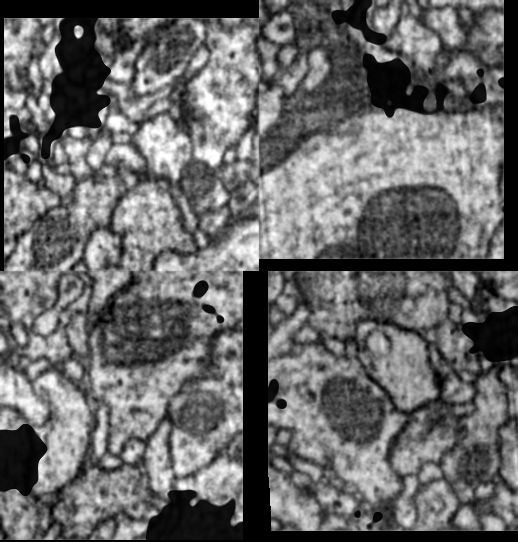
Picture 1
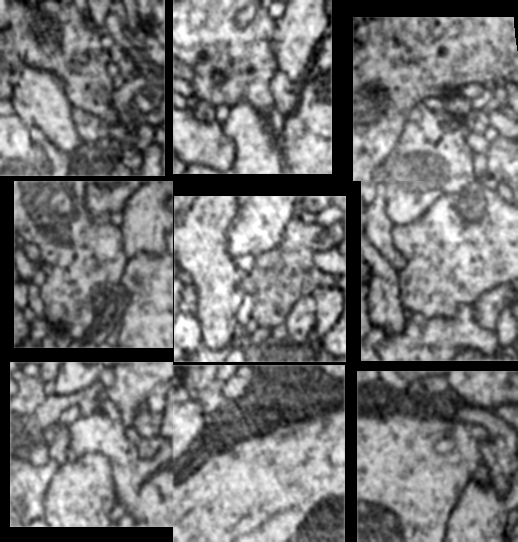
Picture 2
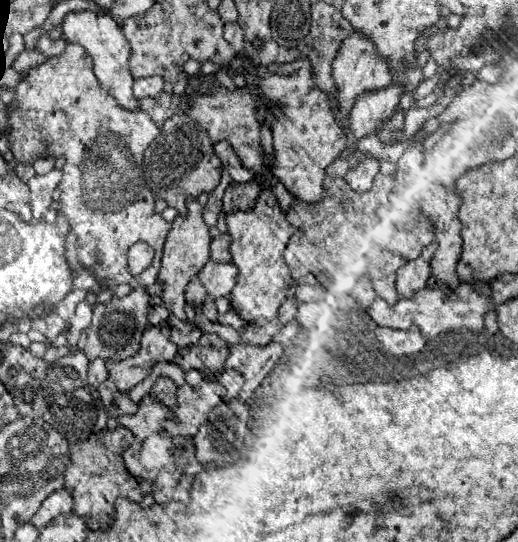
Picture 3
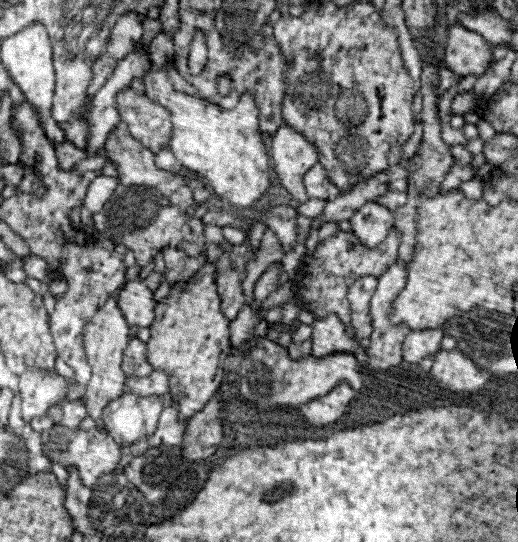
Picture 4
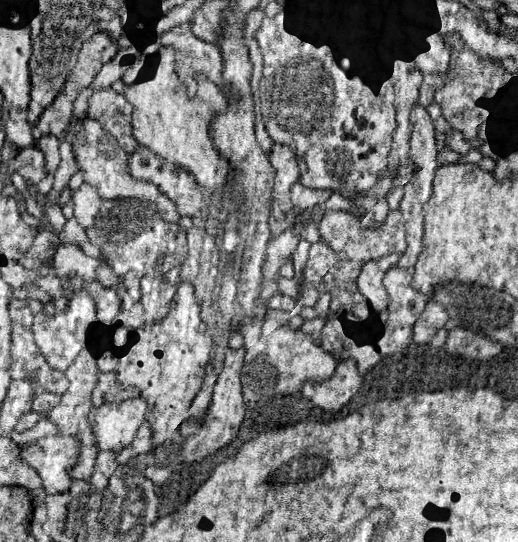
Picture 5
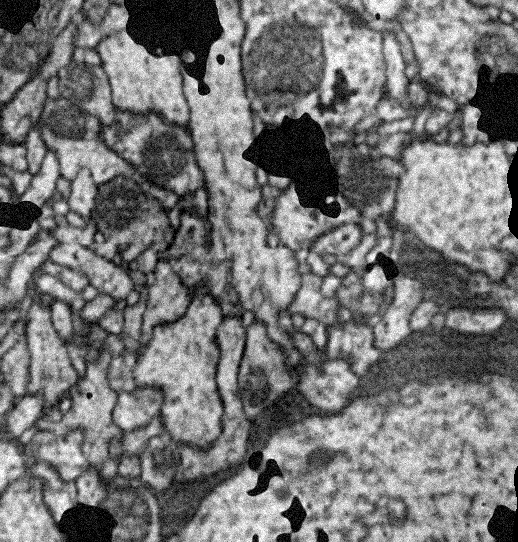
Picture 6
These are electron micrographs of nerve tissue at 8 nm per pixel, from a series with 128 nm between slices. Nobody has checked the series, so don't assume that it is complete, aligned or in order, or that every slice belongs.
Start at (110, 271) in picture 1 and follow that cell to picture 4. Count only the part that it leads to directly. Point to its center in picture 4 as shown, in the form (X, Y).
(293, 156)

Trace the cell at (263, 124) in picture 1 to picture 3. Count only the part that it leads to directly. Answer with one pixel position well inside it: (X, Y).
(195, 403)

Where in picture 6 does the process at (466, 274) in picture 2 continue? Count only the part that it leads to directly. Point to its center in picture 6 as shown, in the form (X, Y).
(461, 201)

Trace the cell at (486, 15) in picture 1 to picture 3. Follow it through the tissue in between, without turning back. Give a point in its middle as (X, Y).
(436, 311)

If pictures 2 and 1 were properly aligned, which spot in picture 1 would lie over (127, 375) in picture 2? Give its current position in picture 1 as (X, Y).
(196, 125)

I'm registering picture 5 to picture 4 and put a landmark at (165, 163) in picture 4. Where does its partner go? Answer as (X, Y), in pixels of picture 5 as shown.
(149, 167)

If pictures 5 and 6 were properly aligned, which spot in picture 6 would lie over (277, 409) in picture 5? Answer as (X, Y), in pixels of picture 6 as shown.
(279, 404)

